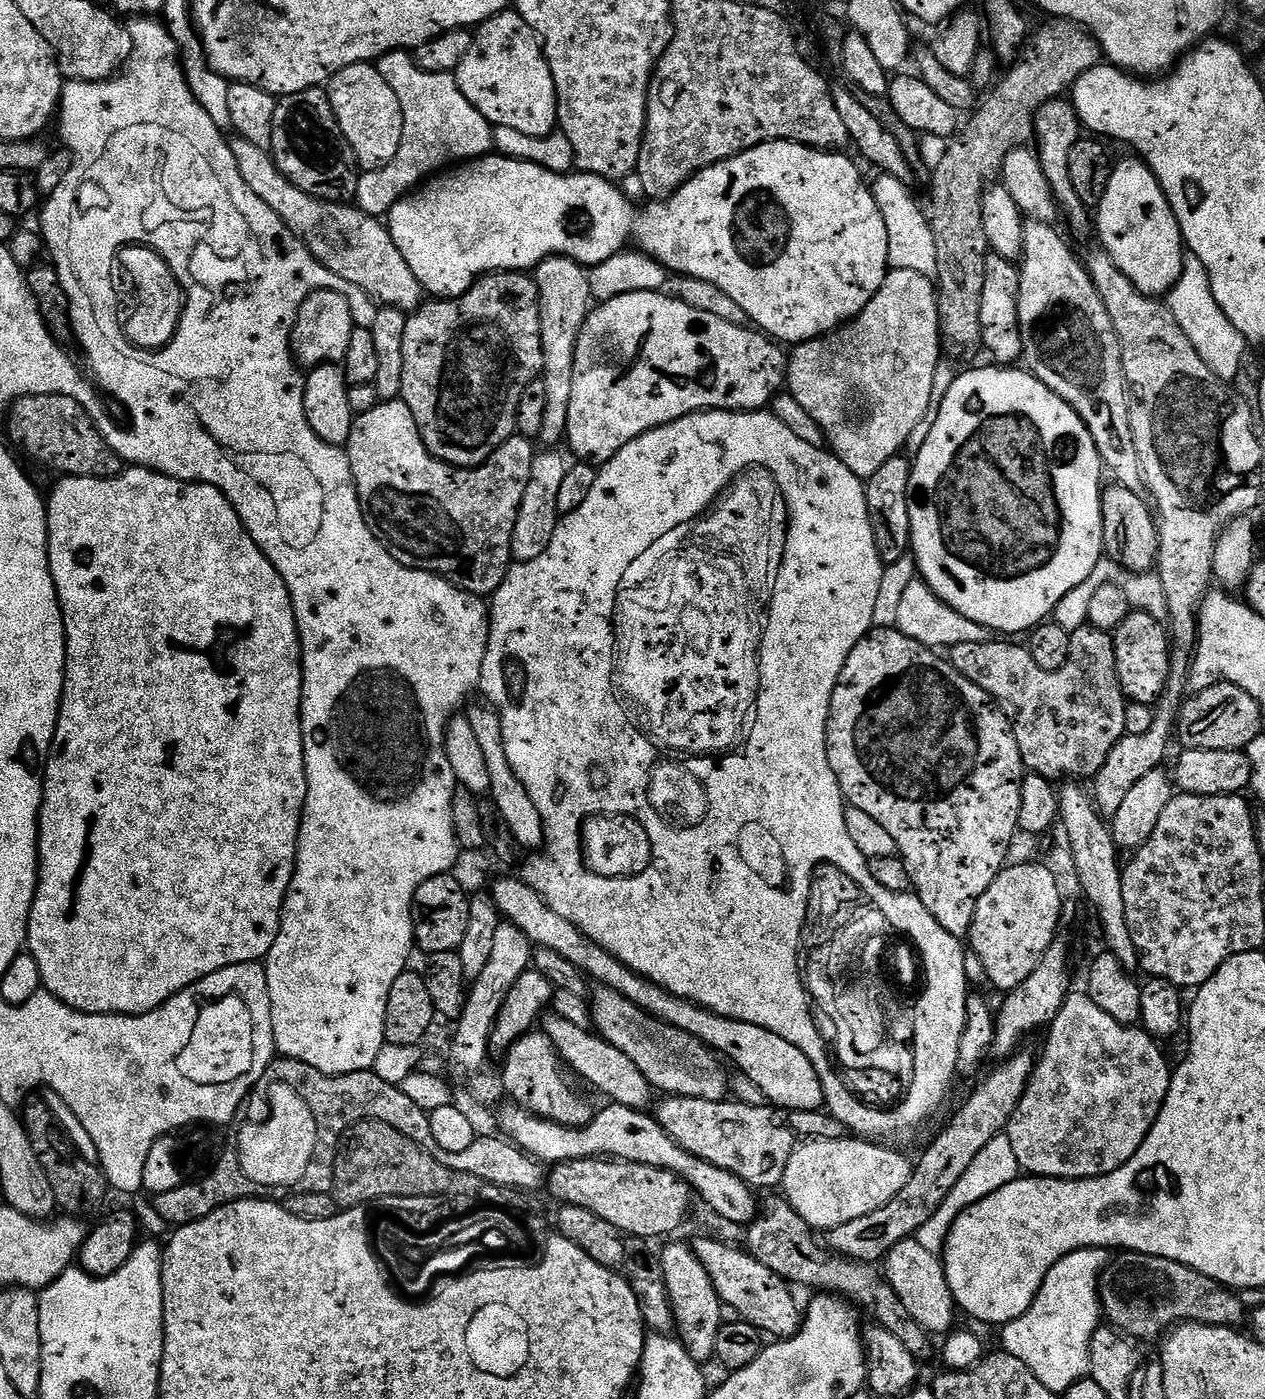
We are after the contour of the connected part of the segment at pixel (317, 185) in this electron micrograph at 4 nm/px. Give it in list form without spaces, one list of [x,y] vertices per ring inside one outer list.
[[[323,87],[277,99],[270,151],[278,170],[298,190],[320,200],[355,201],[362,175],[360,161],[350,142],[346,142],[342,126],[338,126],[338,118],[334,118],[334,110]]]

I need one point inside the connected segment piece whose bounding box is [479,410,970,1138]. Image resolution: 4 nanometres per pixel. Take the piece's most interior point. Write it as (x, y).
(679, 761)

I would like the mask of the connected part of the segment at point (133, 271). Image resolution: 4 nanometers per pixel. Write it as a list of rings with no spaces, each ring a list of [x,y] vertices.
[[[128,240],[124,244],[118,244],[118,250],[114,252],[114,256],[122,256],[122,262],[130,270],[130,278],[134,280],[134,286],[138,286],[142,292],[138,306],[126,306],[128,310],[124,310],[124,312],[132,312],[130,324],[133,327],[136,347],[138,342],[140,346],[162,344],[170,336],[176,316],[186,316],[188,299],[183,281],[178,279],[179,272],[176,272],[176,268],[170,268],[170,261],[166,258],[164,248],[144,240]]]

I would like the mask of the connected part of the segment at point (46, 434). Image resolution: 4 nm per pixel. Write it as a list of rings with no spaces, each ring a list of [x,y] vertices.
[[[34,394],[14,400],[7,413],[11,443],[21,448],[38,463],[44,464],[61,475],[74,477],[114,477],[124,470],[124,463],[96,429],[92,414],[69,396]]]

